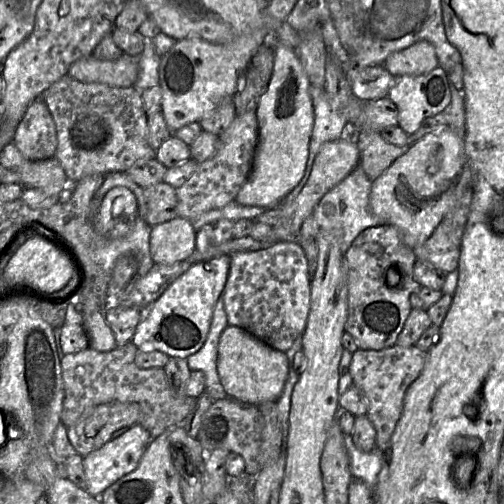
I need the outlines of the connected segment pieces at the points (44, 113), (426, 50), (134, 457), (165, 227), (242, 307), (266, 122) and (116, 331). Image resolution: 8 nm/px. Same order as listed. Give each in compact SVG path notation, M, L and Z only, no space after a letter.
M42 96L29 105L12 143L28 160L54 157L57 147L56 124Z
M426 40L390 54L384 62L385 69L395 77L427 74L438 66L435 48Z
M135 424L120 436L108 441L101 448L84 456L85 491L92 497L99 497L113 483L134 471L151 441L150 432L142 425Z
M176 218L152 227L150 254L155 264L175 264L188 259L194 250L195 230L189 220Z
M289 241L278 242L258 251L242 251L230 254L230 269L222 295L224 297L224 306L229 325L238 326L246 330L256 338L260 339L267 345L271 346L272 348L286 353L286 351L288 351L292 347L295 340L299 336L303 335L306 329L308 313L311 303L311 280L308 270L308 261L301 245L299 243Z
M275 43L273 73L267 89L261 95L257 104L256 116L258 121L258 142L254 153L252 170L235 200L243 206L269 206L272 209L280 205L279 202L291 192L303 177L314 125L314 108L309 78L304 71L298 51L285 43Z
M113 304L106 311L106 321L111 328L117 346L131 342L141 320L141 310Z

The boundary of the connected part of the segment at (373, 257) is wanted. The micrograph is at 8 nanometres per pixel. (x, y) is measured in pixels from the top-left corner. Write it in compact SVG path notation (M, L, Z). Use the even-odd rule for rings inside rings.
M380 225L365 229L345 251L345 271L348 287L348 316L345 332L354 338L359 349L382 350L396 344L412 310L410 296L422 287L415 279L415 263L414 249L404 244L400 231L391 225ZM392 266L398 266L403 271L403 281L397 287L391 287L386 282L386 273Z

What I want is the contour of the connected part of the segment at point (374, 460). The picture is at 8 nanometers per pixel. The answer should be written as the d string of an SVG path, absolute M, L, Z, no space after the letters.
M344 434L344 444L349 457L350 470L354 478L364 482L374 491L382 469L382 451L363 452L354 446L351 435Z

